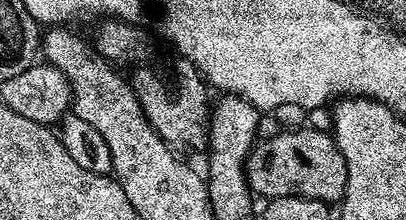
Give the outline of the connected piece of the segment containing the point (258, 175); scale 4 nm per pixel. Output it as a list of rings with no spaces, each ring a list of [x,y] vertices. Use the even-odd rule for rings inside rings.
[[[284,129],[274,138],[264,138],[247,157],[246,168],[252,195],[263,200],[297,196],[335,204],[347,190],[345,156],[328,131]]]

